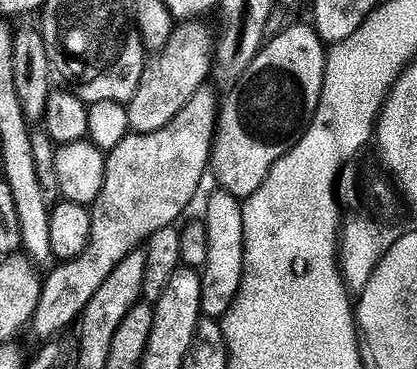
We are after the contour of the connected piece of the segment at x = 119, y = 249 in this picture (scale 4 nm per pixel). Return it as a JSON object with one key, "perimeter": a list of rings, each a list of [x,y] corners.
{"perimeter":[[[202,89],[162,129],[154,133],[129,133],[106,155],[104,188],[92,212],[90,245],[69,263],[60,263],[47,272],[40,289],[36,316],[30,324],[40,339],[48,339],[84,314],[88,303],[102,289],[106,277],[130,252],[137,250],[152,234],[171,227],[196,195],[200,182],[209,174],[213,139],[216,136],[218,99]]]}

